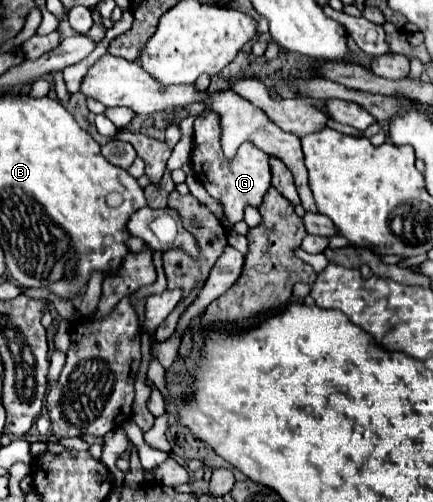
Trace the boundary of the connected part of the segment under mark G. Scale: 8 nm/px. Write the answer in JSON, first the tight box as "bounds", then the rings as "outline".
{"bounds":[191,112,271,224],"outline":[[[203,112],[195,118],[195,134],[193,134],[193,150],[191,150],[191,166],[195,176],[203,184],[203,188],[223,206],[225,216],[231,224],[243,220],[243,212],[247,206],[259,208],[263,196],[271,186],[271,168],[269,156],[253,144],[241,144],[235,158],[225,158],[219,144],[219,124],[215,112]]]}

